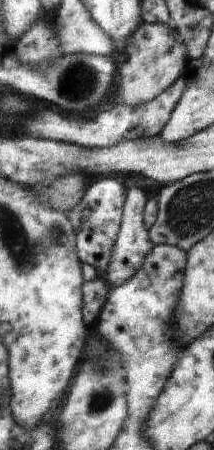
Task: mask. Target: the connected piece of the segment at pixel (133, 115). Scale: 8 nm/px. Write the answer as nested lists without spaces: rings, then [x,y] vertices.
[[[184,76],[164,93],[146,104],[131,107],[123,104],[113,104],[105,111],[93,113],[95,118],[75,118],[75,116],[61,116],[54,108],[37,114],[31,122],[31,134],[41,138],[51,138],[51,141],[72,143],[81,147],[111,147],[120,141],[138,140],[139,138],[157,137],[164,131],[164,127],[171,120],[172,111],[176,109],[181,94],[185,91]]]

